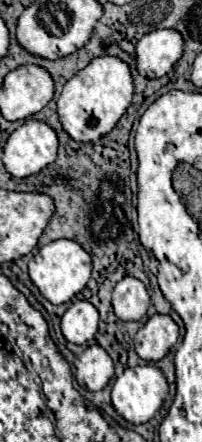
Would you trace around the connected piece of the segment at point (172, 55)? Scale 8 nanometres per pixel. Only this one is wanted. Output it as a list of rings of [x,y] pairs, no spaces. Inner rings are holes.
[[[156,29],[144,35],[136,45],[136,63],[140,75],[158,79],[172,71],[184,53],[184,39],[180,31]]]

